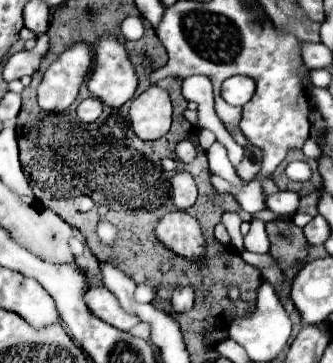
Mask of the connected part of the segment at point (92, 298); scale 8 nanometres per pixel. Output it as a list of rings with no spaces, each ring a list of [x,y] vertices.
[[[90,288],[86,294],[86,304],[94,314],[98,314],[98,318],[112,324],[114,328],[132,330],[140,322],[136,316],[128,314],[106,288]]]

